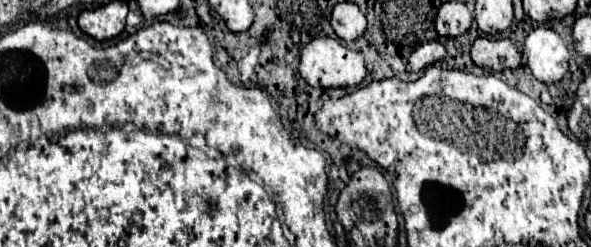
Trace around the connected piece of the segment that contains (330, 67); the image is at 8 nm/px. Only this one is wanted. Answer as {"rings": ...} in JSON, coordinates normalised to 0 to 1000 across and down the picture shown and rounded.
{"rings":[[[536,146],[519,170],[509,202],[506,300],[513,324],[533,356],[574,356],[574,348],[604,348],[618,316],[618,251],[614,227],[601,202],[584,194],[574,162],[557,146]]]}

